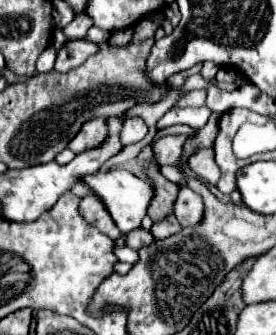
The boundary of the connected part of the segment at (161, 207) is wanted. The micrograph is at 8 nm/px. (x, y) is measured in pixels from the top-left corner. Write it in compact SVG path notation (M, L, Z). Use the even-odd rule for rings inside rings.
M156 163L146 165L146 173L154 183L154 203L150 203L148 217L156 223L174 213L174 199L178 197L178 185L170 183L158 169Z

